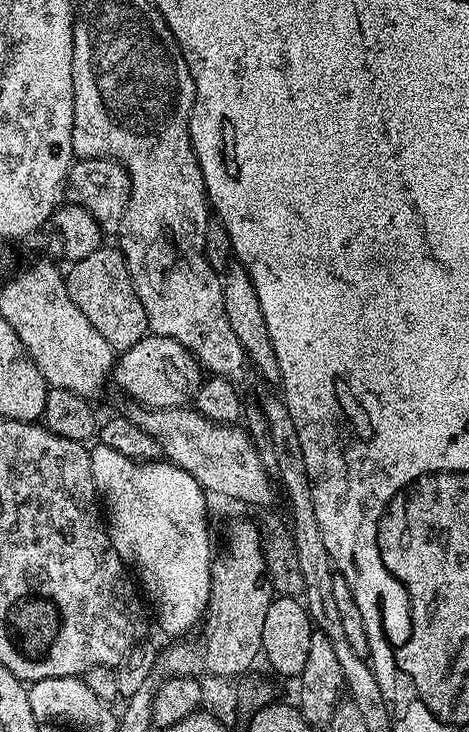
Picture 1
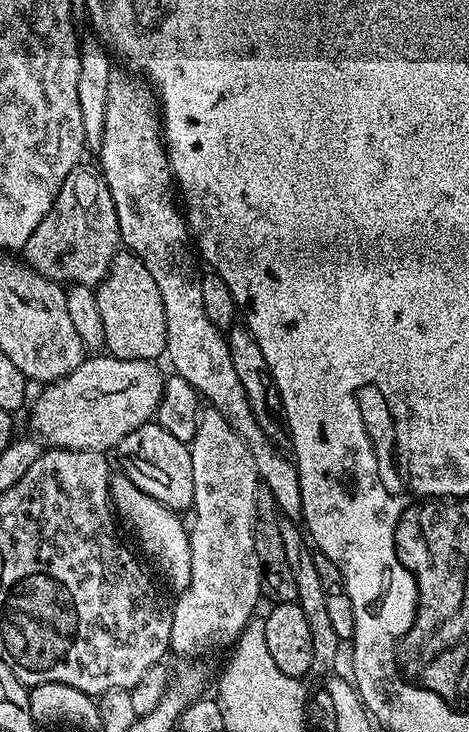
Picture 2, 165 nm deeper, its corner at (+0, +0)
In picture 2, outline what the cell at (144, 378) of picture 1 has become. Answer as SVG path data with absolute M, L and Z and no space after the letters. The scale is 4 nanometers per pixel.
M92 354L89 360L73 367L67 376L43 389L44 393L32 408L32 428L45 445L53 448L69 448L83 452L107 453L143 424L149 423L156 415L156 407L164 398L166 387L165 373L156 369L150 360L120 360L111 354Z

